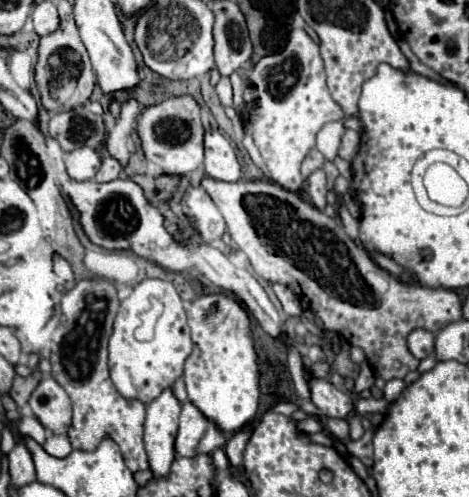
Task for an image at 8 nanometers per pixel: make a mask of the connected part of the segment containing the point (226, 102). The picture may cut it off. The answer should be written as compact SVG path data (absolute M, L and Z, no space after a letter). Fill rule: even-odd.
M222 77L218 81L216 93L218 93L218 97L220 97L220 101L222 101L224 107L230 107L232 105L232 87L230 87L230 79L228 77Z

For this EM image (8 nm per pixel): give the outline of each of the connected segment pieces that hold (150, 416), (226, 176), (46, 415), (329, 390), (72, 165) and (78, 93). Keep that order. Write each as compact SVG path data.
M170 389L162 391L162 395L146 407L144 447L154 479L168 477L170 465L176 459L174 439L178 431L178 415L180 403Z
M210 127L204 131L204 167L212 179L234 183L242 177L234 147L220 131Z
M44 377L28 401L34 417L52 433L66 435L72 425L72 403L66 391L52 379Z
M312 379L310 383L312 403L326 415L346 419L350 411L354 411L352 397L336 389L328 379Z
M90 147L76 149L74 153L66 155L66 169L72 179L88 181L100 169L100 153Z
M60 1L58 13L60 13L60 27L54 33L44 35L40 39L38 63L36 63L36 73L34 73L36 87L40 91L40 101L50 113L62 113L78 105L84 105L90 99L92 89L96 85L96 75L92 71L90 57L86 53L86 47L80 41L80 35L74 23L72 5L68 1Z

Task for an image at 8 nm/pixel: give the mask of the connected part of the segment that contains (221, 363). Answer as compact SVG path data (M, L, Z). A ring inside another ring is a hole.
M208 293L192 301L188 309L194 351L184 369L188 399L222 431L236 433L256 417L258 411L258 355L252 341L250 315L232 295Z

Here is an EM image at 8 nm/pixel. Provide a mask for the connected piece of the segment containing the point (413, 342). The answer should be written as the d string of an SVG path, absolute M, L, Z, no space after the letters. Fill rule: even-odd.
M414 329L408 337L408 349L416 359L434 355L434 333L426 329Z

